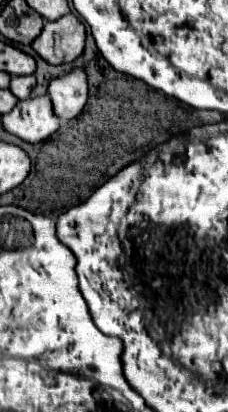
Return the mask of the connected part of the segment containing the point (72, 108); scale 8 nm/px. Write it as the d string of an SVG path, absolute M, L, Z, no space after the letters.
M74 67L72 71L56 77L48 85L48 95L56 107L56 115L64 121L76 117L88 99L88 75L82 67Z

